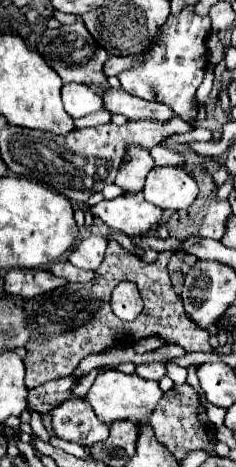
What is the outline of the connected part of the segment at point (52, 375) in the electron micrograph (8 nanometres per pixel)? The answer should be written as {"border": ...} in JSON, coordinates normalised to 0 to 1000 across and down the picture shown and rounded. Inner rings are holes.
{"border":[[[475,514],[458,518],[449,548],[424,574],[407,578],[390,604],[373,608],[288,604],[280,612],[110,642],[93,660],[102,672],[119,677],[119,690],[136,694],[136,719],[102,741],[119,754],[102,767],[110,784],[102,822],[119,831],[144,831],[186,818],[297,805],[356,762],[441,754],[449,745],[475,741],[551,741],[593,724],[636,719],[669,719],[712,737],[771,741],[780,754],[898,754],[903,745],[890,745],[881,732],[890,715],[797,681],[797,672],[780,668],[771,638],[746,634],[720,608],[720,591],[703,578],[712,552],[720,548],[703,548],[703,540],[678,540],[653,565],[619,565],[568,544],[534,544],[525,531]],[[525,600],[568,604],[610,642],[602,672],[559,690],[492,681],[466,660],[466,630]]]}

